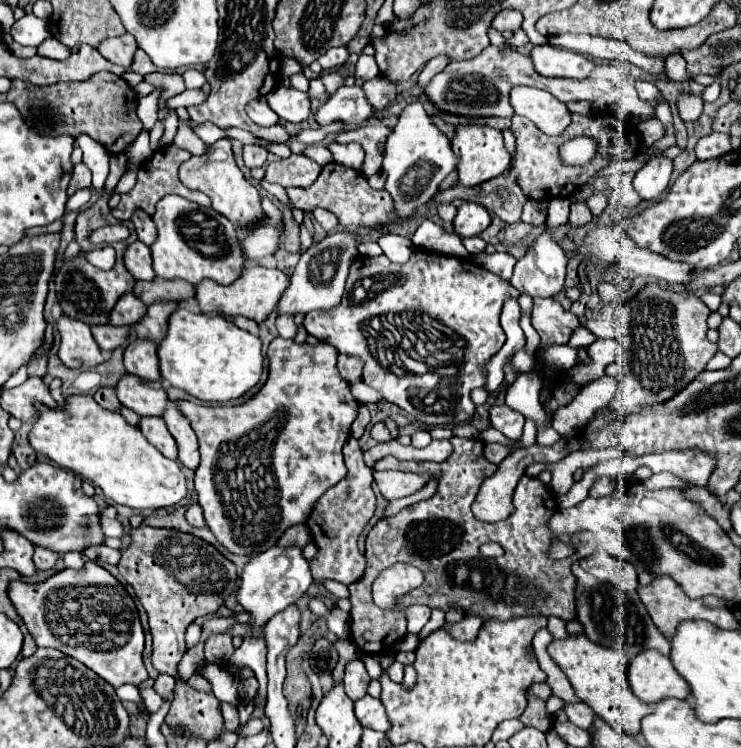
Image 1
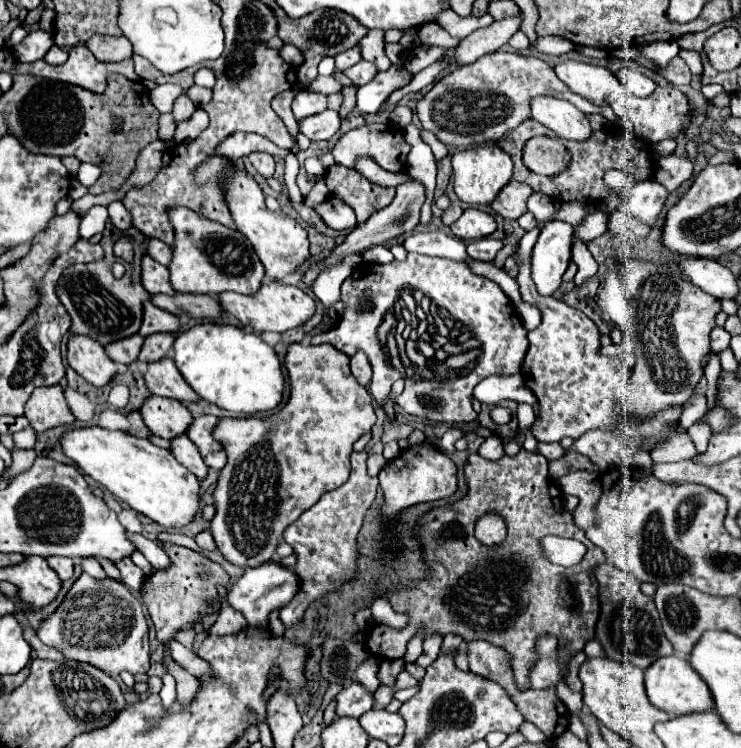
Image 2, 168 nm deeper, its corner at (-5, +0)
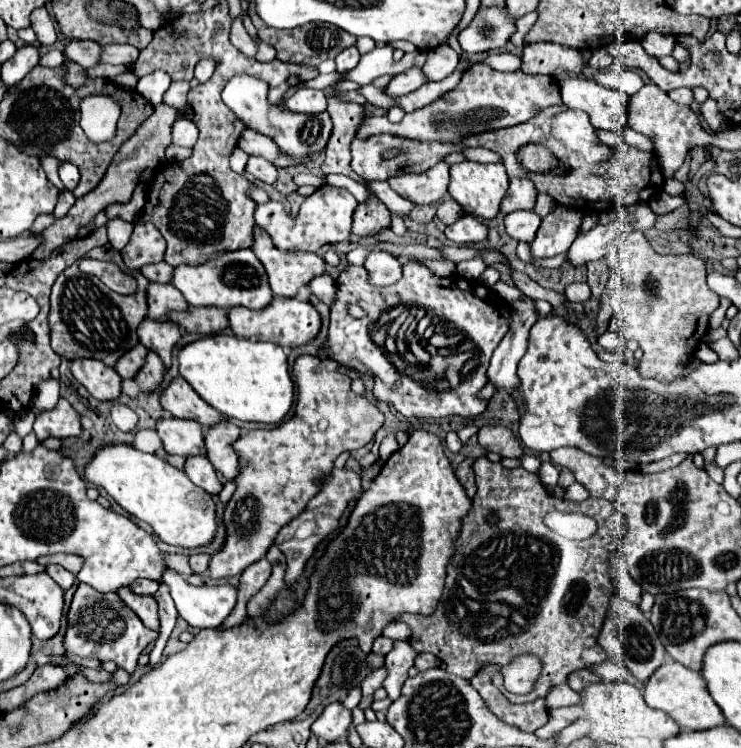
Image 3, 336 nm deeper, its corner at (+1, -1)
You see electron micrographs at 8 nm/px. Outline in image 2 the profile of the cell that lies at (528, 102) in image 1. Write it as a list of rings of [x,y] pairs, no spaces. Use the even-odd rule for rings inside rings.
[[[552,96],[534,98],[532,118],[548,126],[556,136],[564,140],[582,142],[584,138],[592,136],[592,128],[586,114],[560,98],[552,98]]]

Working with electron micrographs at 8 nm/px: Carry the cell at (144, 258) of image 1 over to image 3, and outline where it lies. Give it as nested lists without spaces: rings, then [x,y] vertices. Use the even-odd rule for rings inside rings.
[[[150,281],[146,295],[148,295],[148,317],[152,317],[152,319],[164,321],[168,311],[172,311],[172,309],[184,311],[188,307],[182,293],[176,291],[176,287],[172,287],[170,283],[152,283]]]

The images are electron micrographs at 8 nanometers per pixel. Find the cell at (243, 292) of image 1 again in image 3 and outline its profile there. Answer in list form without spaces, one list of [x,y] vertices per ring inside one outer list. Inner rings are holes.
[[[274,297],[260,311],[252,311],[242,305],[230,307],[228,319],[230,319],[230,327],[236,337],[270,341],[270,343],[276,343],[284,349],[306,345],[320,331],[320,313],[316,311],[316,307],[310,301],[298,301],[296,297]]]

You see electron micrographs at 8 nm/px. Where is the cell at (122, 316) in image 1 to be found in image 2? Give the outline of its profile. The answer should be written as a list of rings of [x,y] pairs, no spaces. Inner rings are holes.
[[[152,302],[144,304],[144,320],[140,326],[140,336],[150,336],[150,334],[158,334],[158,332],[172,332],[176,334],[180,330],[180,320],[178,316],[160,310],[158,306],[154,306]]]

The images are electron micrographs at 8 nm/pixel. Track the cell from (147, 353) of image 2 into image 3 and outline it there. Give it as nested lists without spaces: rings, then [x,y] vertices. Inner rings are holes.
[[[150,349],[148,355],[146,355],[146,361],[144,361],[144,365],[140,367],[140,371],[136,373],[134,381],[138,383],[140,391],[152,391],[152,389],[156,389],[156,387],[160,385],[162,373],[164,373],[164,363],[162,363],[162,359],[158,357],[158,353]]]

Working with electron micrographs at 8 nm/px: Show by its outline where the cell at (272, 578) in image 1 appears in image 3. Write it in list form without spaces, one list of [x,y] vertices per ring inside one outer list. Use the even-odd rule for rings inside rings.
[[[170,567],[164,569],[162,583],[170,587],[170,595],[176,603],[178,615],[188,625],[198,629],[218,627],[230,615],[238,601],[238,587],[194,587],[186,583],[184,577]]]

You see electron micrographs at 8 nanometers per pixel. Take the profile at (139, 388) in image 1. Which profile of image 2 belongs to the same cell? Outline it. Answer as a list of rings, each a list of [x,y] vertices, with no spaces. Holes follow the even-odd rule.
[[[150,396],[144,402],[140,412],[150,432],[166,440],[186,434],[194,418],[184,404],[174,402],[170,398],[158,398],[158,396]]]

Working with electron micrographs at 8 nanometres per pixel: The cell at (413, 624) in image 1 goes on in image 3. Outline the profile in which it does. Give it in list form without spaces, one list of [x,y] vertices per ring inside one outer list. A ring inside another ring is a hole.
[[[380,667],[380,669],[376,669],[376,671],[372,671],[364,681],[362,681],[362,701],[360,701],[360,707],[362,709],[366,709],[372,701],[372,693],[378,689],[378,687],[382,687],[382,683],[384,683],[384,679],[386,679],[386,667]]]

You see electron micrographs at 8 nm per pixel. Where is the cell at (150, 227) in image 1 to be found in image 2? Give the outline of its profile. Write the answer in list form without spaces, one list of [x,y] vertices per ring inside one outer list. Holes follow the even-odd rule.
[[[150,238],[148,254],[150,254],[152,258],[156,258],[156,262],[160,262],[162,266],[168,266],[168,262],[172,260],[172,250],[170,250],[164,242],[160,242],[160,240],[156,240],[156,238]]]

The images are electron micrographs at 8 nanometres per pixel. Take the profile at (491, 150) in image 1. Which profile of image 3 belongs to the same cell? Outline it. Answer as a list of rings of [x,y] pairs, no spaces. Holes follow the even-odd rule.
[[[462,161],[450,167],[450,187],[448,193],[456,199],[466,213],[472,213],[482,219],[492,219],[500,211],[500,201],[508,189],[508,175],[502,163],[476,163]]]

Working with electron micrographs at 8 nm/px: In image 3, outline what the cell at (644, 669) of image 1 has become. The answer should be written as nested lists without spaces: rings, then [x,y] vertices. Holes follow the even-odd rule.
[[[666,661],[660,665],[650,679],[644,683],[644,701],[652,709],[660,709],[668,713],[680,729],[688,731],[700,731],[700,729],[710,729],[716,727],[718,723],[724,723],[724,715],[706,691],[706,683],[698,671],[692,671],[676,661]]]

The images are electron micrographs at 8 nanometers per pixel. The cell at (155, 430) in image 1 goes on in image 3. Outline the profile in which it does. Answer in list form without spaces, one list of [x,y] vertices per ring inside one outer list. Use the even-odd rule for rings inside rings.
[[[190,455],[190,457],[186,457],[184,471],[186,471],[186,475],[190,477],[190,481],[194,485],[202,487],[204,491],[208,491],[212,495],[220,493],[222,483],[218,481],[214,467],[210,467],[210,461],[204,455]]]

